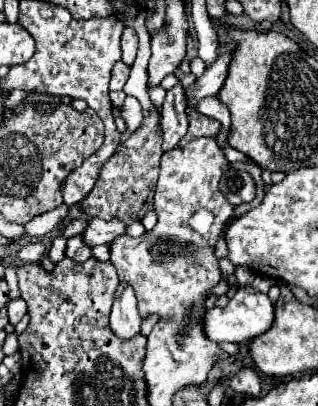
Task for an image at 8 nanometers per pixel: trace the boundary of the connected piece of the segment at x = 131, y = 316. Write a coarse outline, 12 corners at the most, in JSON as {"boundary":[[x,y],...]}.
{"boundary":[[118,285],[110,329],[130,339],[140,331],[136,293]]}

